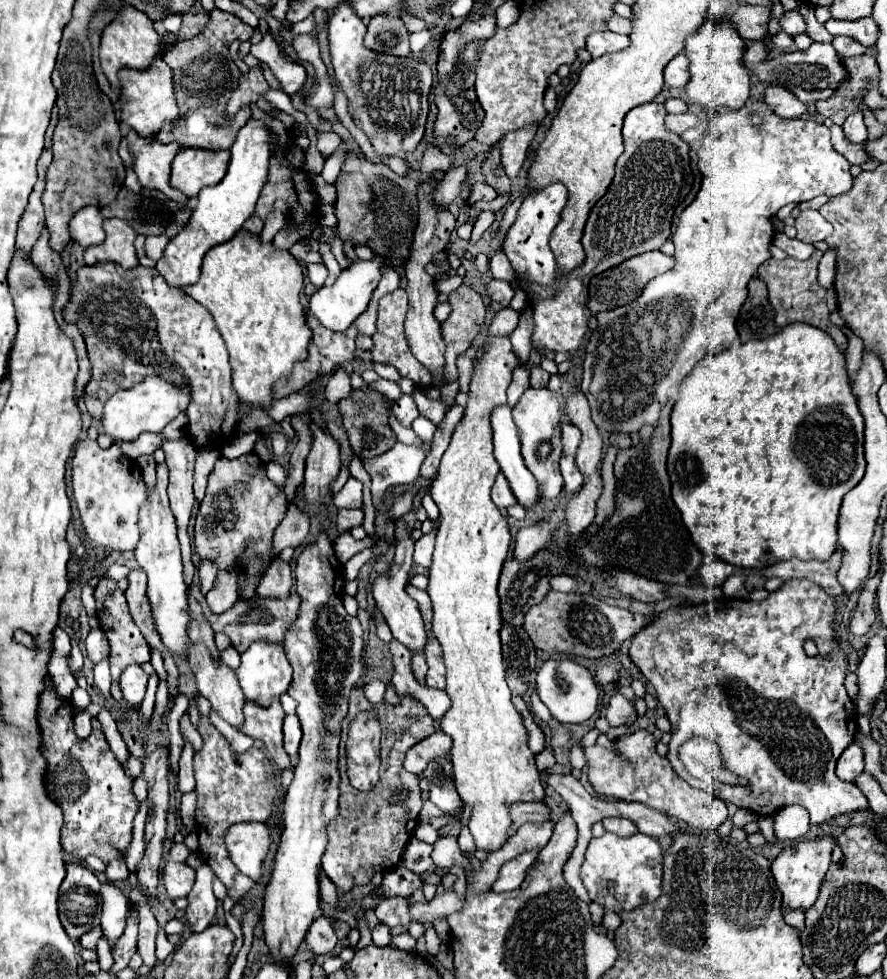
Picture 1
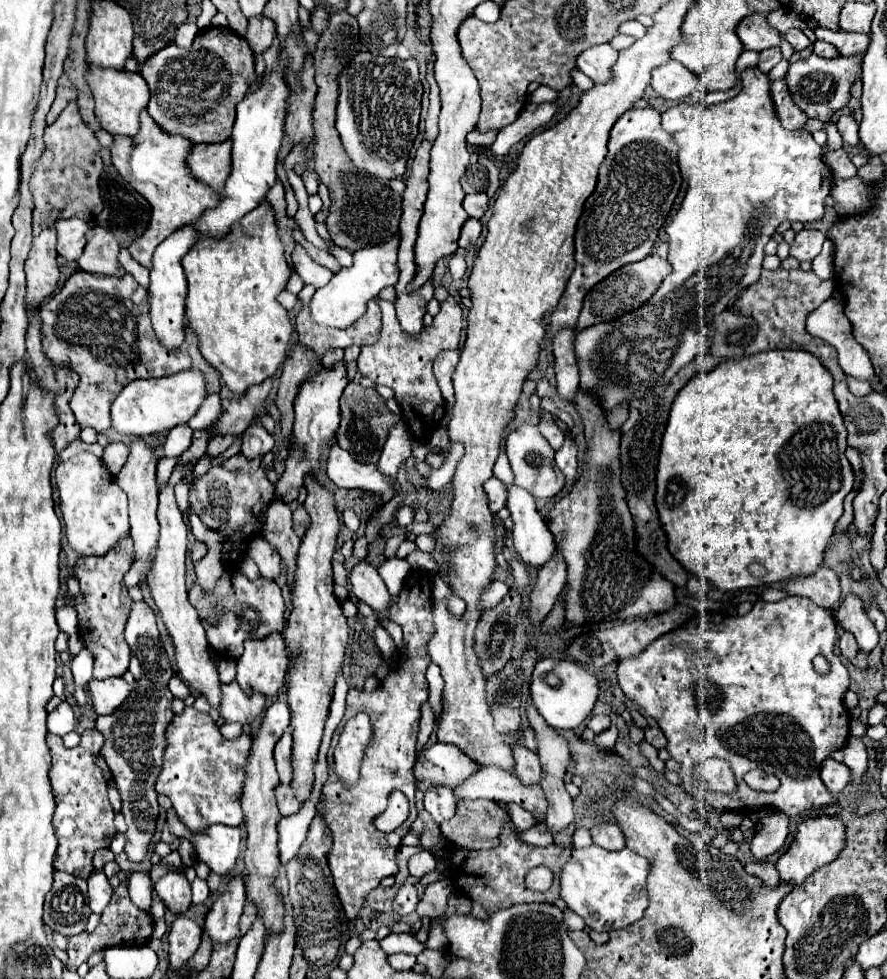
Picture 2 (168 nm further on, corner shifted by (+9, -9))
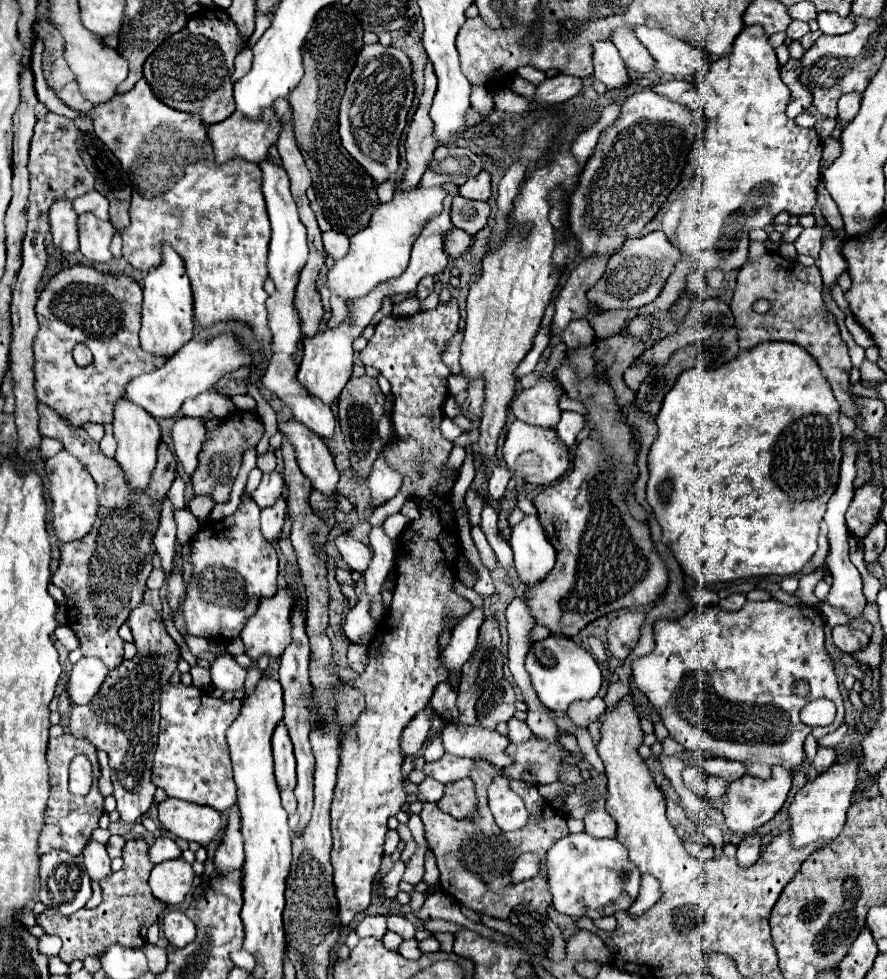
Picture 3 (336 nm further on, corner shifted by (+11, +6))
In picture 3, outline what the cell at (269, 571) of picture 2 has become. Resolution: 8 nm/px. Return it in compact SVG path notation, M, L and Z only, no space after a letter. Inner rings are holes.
M281 496L273 506L261 510L261 534L267 540L273 540L285 522L285 496Z

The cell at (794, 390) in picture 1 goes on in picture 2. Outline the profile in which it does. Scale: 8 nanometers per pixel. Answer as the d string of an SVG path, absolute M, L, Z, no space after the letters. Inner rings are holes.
M773 349L765 353L755 353L743 359L729 359L719 363L715 369L707 373L699 373L687 381L687 385L677 393L669 421L665 427L661 455L657 463L657 495L655 505L659 511L661 525L669 539L671 555L691 573L703 577L709 585L721 591L737 591L745 587L755 587L761 583L779 583L791 579L793 575L813 575L823 563L823 551L829 543L829 537L835 531L835 523L843 515L843 499L853 489L853 469L845 457L847 449L847 429L843 425L841 413L837 409L837 401L833 397L833 379L827 367L819 363L809 351L803 349ZM759 561L765 565L765 579L755 579L747 567L749 563Z

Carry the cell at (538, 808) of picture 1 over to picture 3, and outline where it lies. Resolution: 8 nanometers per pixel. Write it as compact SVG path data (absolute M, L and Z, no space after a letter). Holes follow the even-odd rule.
M469 778L449 782L445 786L445 796L437 802L437 806L457 820L471 816L473 810L475 810L473 782Z

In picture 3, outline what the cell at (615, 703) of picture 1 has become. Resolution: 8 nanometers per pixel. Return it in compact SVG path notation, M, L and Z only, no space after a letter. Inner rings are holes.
M595 696L587 702L573 702L567 708L567 716L571 722L579 728L587 728L591 722L595 722L605 712L605 700L601 696Z

